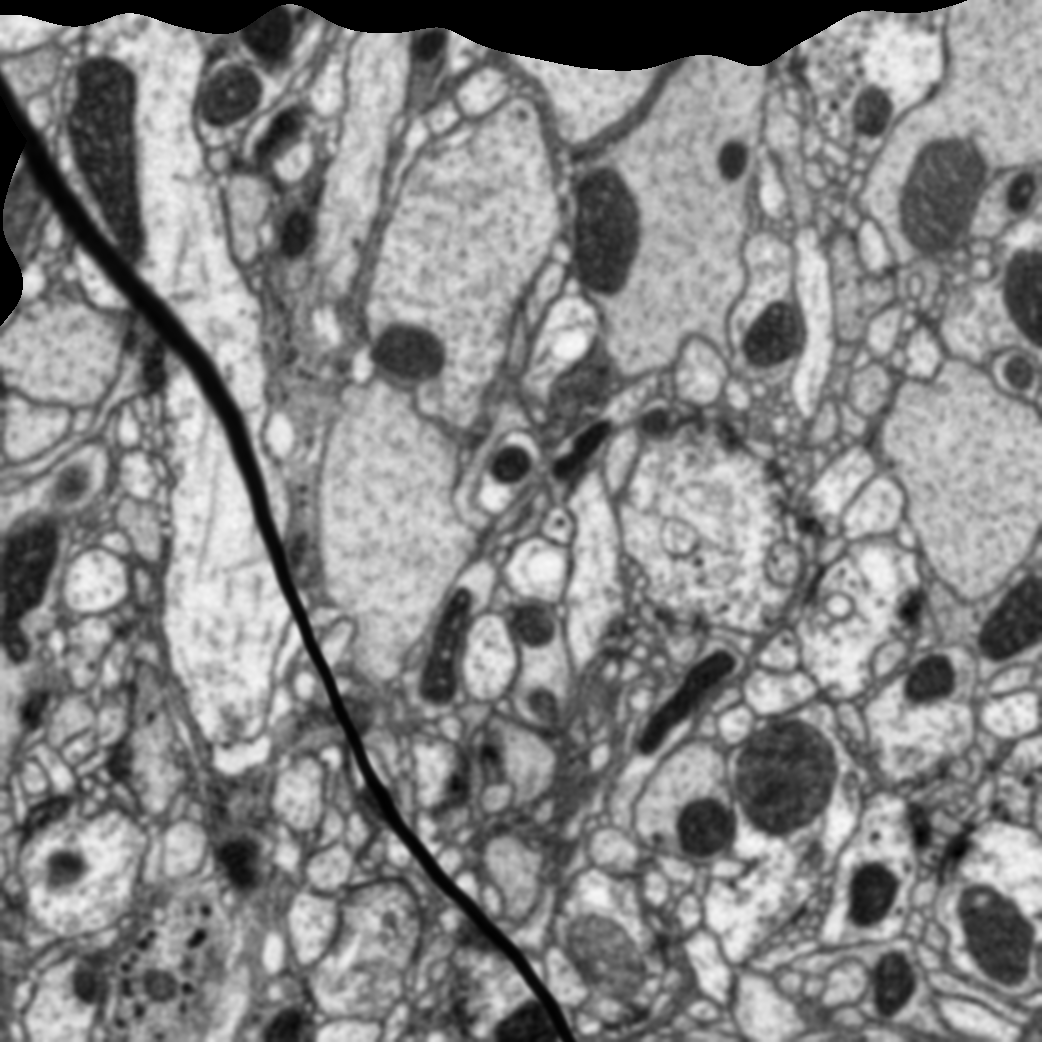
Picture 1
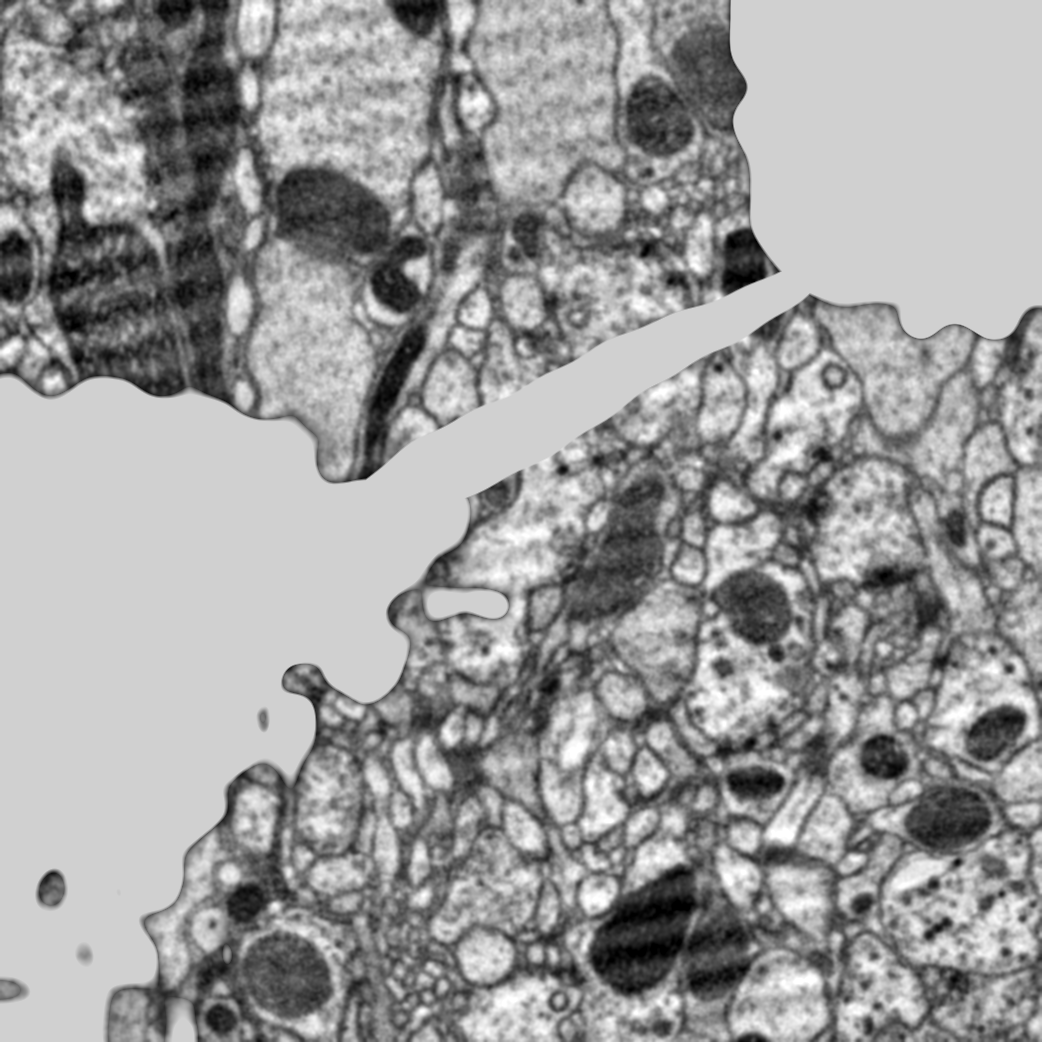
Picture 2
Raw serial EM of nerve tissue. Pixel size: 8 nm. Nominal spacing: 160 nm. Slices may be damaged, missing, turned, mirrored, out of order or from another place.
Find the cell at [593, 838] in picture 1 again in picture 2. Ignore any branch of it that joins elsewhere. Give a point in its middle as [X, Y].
[626, 697]

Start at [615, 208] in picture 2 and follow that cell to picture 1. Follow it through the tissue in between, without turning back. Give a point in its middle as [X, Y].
[699, 377]

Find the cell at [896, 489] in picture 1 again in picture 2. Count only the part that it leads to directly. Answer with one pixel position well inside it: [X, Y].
[802, 340]

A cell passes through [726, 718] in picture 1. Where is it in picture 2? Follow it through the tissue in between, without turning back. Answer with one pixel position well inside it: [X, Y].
[689, 568]

